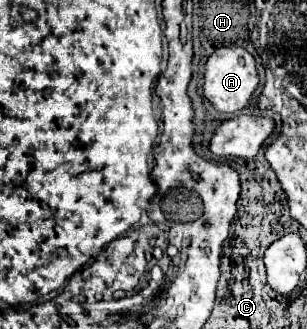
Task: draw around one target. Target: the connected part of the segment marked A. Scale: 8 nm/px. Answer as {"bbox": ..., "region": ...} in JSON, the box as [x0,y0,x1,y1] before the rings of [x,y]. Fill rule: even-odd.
{"bbox":[203,46,259,114],"region":[[[223,46],[217,48],[207,64],[205,64],[205,76],[203,76],[203,96],[223,114],[235,114],[249,106],[249,100],[253,92],[259,86],[259,74],[255,68],[255,58],[239,46]]]}

